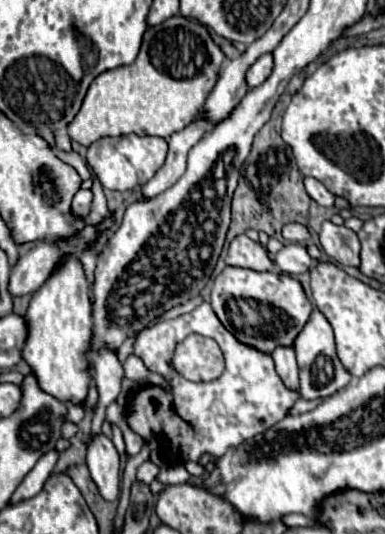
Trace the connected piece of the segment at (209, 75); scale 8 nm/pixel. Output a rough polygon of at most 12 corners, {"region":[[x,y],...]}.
{"region":[[148,26],[138,58],[90,84],[70,138],[168,138],[224,58],[208,28]]}

